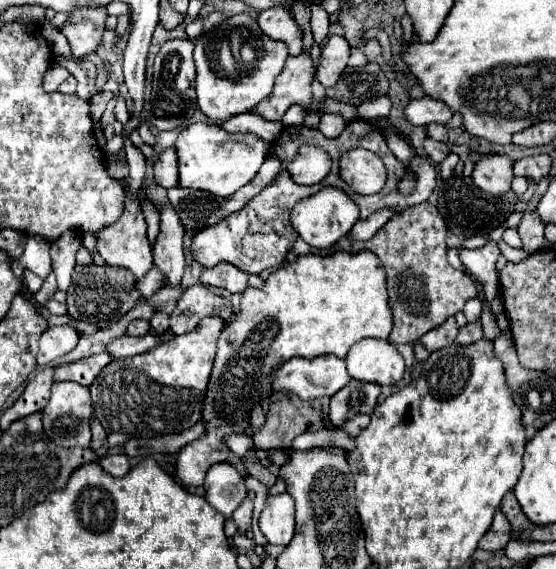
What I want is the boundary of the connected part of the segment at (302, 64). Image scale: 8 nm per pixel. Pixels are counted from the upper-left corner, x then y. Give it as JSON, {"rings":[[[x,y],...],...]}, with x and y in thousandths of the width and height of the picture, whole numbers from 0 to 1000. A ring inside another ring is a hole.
{"rings":[[[545,90],[534,100],[516,100],[513,118],[495,142],[495,160],[480,174],[473,174],[451,199],[473,206],[477,213],[505,213],[509,199],[523,185],[559,188],[567,178],[559,163],[559,142],[563,111],[556,93]]]}

